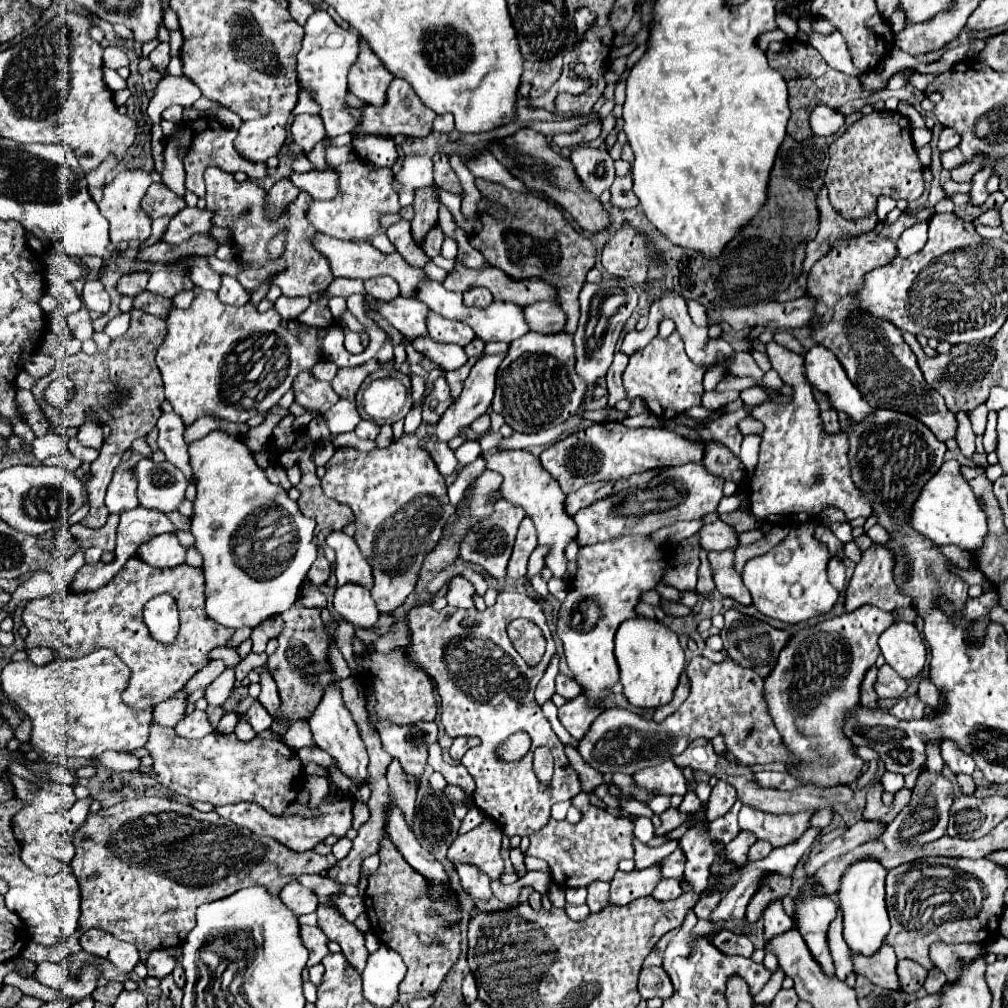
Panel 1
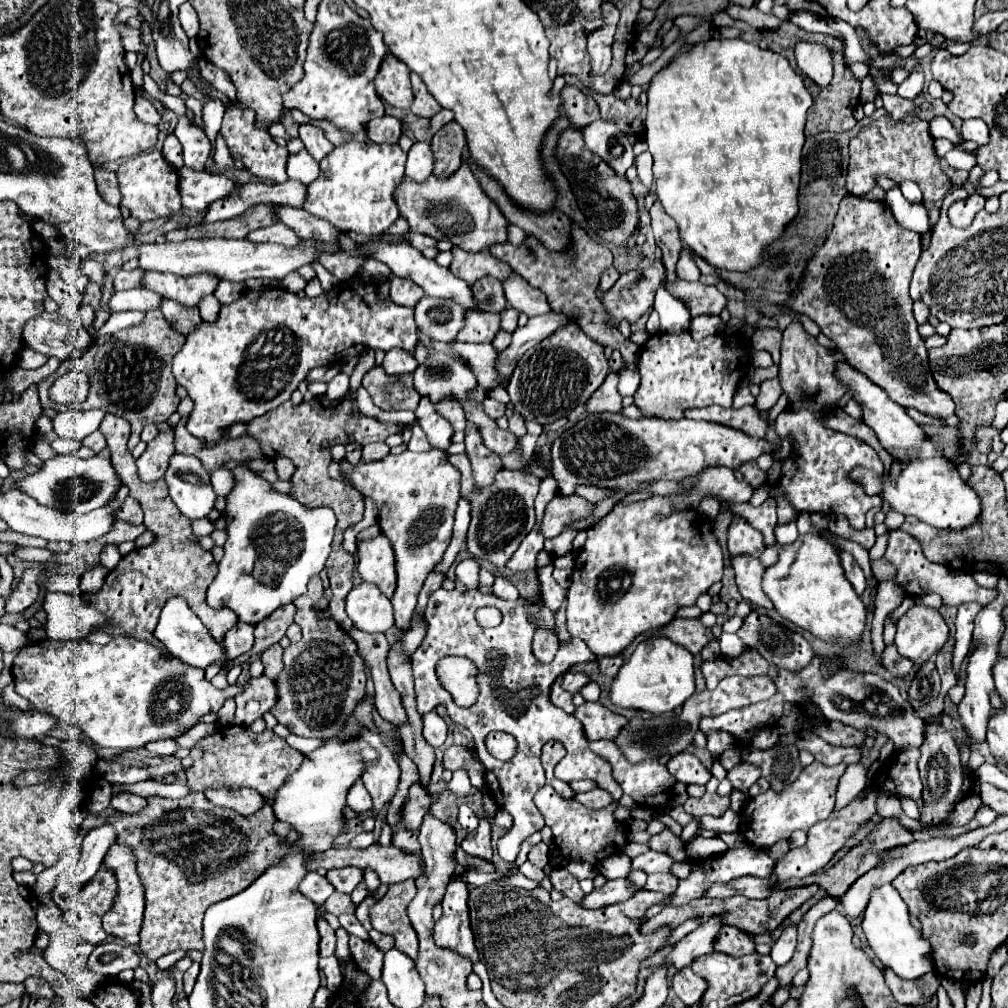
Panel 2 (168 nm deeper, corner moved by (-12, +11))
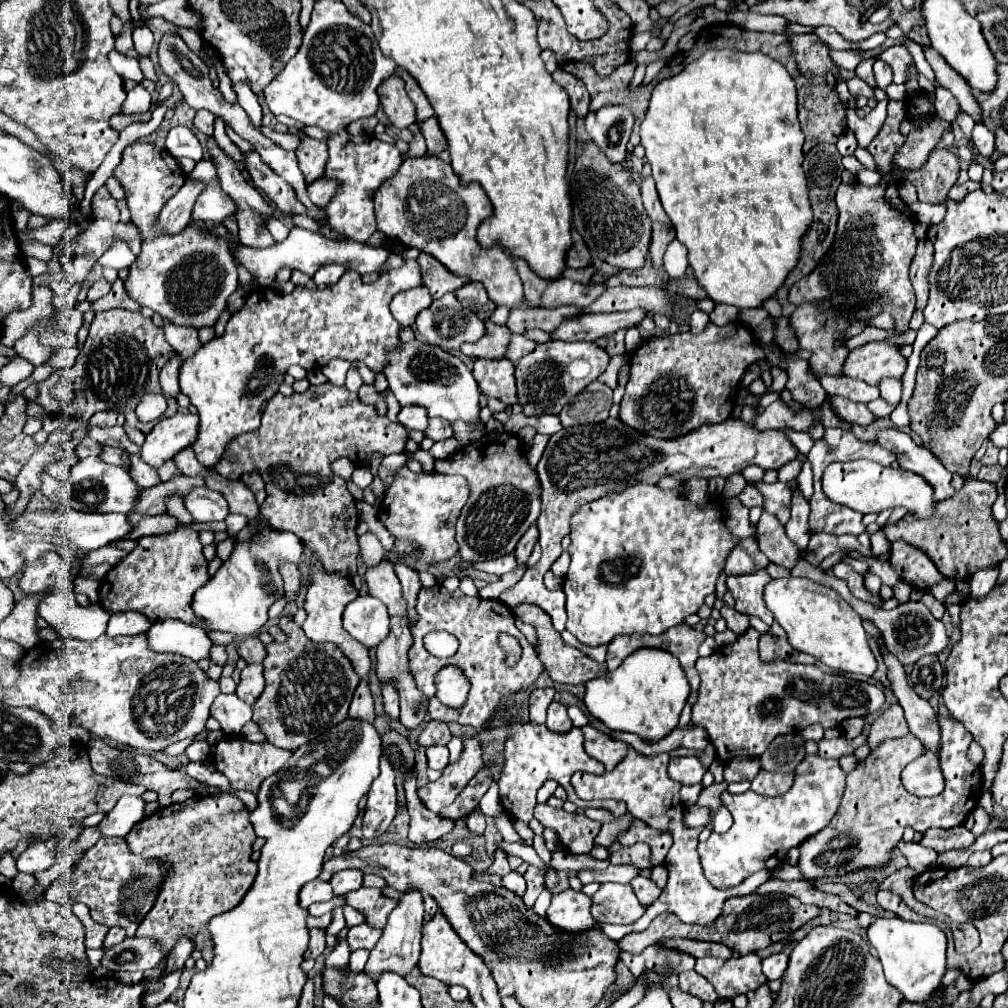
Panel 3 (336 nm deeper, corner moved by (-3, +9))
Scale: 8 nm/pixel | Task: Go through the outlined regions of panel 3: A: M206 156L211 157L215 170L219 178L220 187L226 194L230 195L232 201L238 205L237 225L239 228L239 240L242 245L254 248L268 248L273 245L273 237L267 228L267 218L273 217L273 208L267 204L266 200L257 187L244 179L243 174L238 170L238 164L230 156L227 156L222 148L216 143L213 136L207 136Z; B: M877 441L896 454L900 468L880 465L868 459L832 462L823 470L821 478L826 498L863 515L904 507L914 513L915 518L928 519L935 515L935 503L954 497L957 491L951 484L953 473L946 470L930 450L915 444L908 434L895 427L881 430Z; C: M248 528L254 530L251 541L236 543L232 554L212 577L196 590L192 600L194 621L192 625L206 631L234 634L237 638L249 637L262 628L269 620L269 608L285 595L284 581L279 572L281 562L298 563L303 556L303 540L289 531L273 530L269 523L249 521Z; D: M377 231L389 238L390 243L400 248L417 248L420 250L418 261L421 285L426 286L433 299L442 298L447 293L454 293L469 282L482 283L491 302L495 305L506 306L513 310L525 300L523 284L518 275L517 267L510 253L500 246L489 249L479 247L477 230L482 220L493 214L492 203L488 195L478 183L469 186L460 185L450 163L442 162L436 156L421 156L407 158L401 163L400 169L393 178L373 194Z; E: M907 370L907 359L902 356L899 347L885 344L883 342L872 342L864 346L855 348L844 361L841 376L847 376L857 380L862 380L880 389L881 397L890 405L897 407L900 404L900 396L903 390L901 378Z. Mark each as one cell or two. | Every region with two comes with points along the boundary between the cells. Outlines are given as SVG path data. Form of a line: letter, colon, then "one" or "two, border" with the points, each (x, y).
A: one
B: two, border (900, 468), (902, 467), (916, 473), (928, 484), (932, 490), (932, 497), (935, 502)
C: one
D: two, border (420, 252), (423, 251), (435, 257), (451, 273), (464, 276), (467, 280)
E: two, border (900, 380), (896, 377), (884, 377), (877, 384), (878, 386)

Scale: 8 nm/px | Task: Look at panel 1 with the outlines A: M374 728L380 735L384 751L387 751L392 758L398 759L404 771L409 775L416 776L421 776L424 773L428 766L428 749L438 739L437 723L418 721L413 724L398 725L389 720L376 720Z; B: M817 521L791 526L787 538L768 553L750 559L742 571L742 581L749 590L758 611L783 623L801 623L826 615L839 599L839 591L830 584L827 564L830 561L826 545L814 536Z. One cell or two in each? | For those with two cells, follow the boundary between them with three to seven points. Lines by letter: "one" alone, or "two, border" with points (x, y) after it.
A: one
B: one

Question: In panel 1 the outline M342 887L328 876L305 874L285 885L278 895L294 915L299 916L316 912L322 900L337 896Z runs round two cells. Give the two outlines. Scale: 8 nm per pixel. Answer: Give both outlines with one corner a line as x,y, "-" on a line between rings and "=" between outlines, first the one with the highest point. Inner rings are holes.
305,874
298,877
299,883
308,887
308,890
313,891
317,898
322,900
328,899
331,896
337,896
342,891
341,884
330,879
330,877
323,877
319,874
=
299,880
291,881
291,883
285,885
278,895
295,916
316,912
322,901
315,896
313,891
308,890
308,887
299,883

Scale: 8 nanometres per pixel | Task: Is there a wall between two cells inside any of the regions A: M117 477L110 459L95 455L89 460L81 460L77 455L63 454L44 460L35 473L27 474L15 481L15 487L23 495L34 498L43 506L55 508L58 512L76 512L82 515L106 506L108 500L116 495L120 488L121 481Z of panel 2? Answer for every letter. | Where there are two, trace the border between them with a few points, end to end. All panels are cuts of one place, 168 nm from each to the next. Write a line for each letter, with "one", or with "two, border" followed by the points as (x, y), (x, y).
A: one

